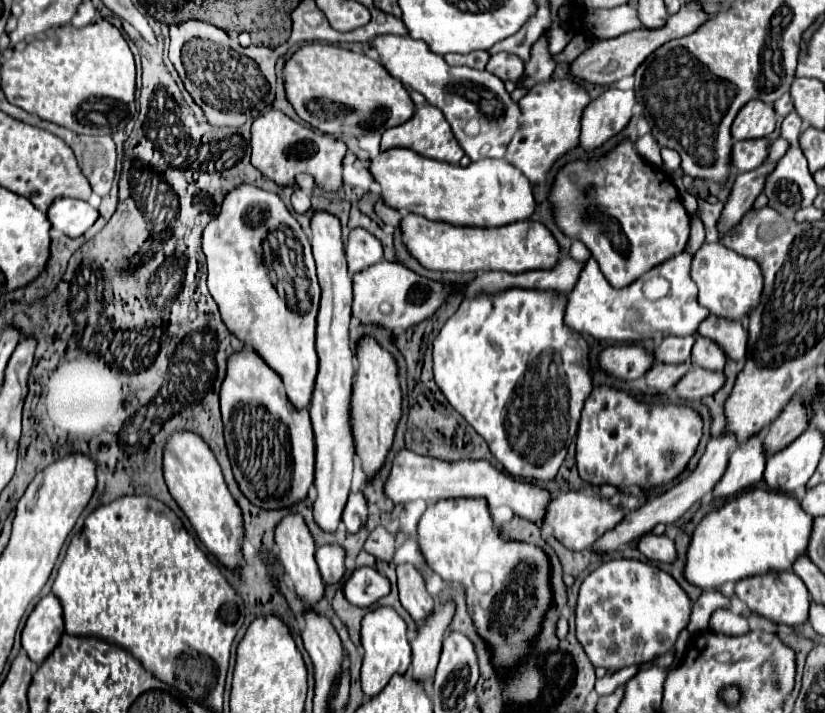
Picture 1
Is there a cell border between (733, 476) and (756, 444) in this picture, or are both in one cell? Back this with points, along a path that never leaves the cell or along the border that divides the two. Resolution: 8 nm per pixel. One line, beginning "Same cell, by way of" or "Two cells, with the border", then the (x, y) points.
Same cell, by way of (743, 459)

